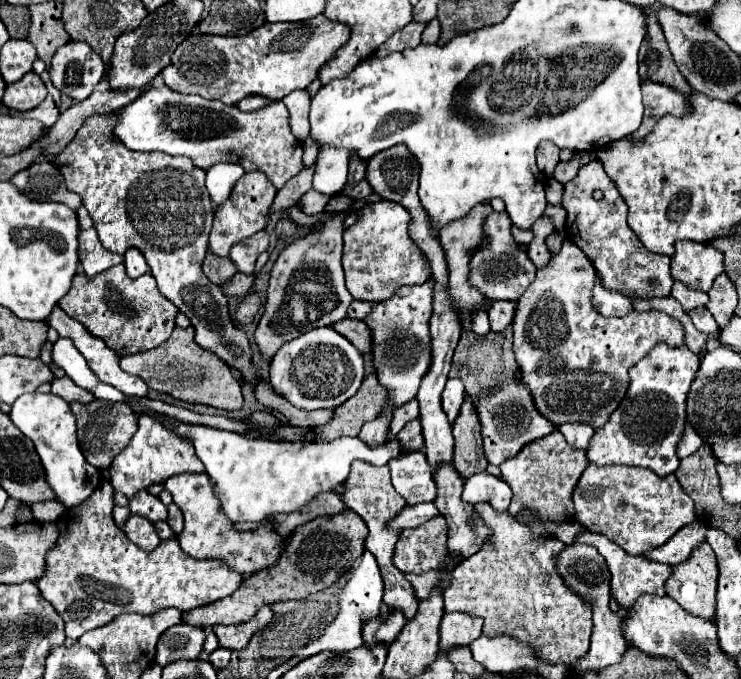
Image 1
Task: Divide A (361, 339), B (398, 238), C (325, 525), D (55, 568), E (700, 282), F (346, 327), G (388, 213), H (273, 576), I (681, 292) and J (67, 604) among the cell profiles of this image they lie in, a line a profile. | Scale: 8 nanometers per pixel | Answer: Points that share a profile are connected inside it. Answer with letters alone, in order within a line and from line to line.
A F
B G
C H
D J
E
I

